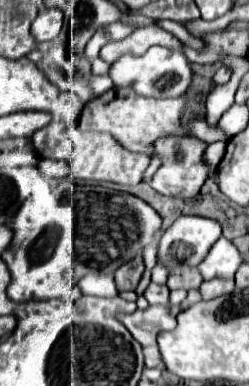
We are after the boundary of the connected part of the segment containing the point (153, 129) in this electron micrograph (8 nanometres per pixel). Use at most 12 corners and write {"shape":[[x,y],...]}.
{"shape":[[130,88],[92,98],[80,130],[112,134],[132,152],[178,136],[184,98]]}

